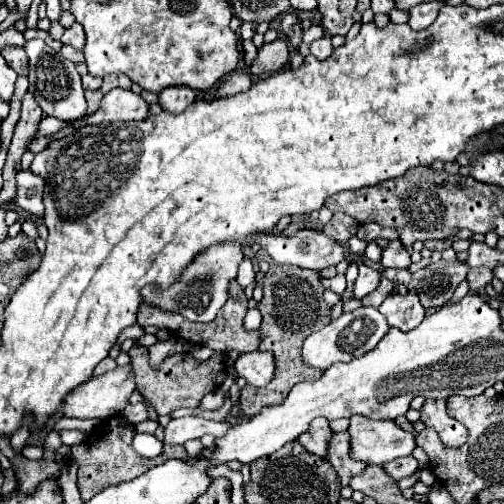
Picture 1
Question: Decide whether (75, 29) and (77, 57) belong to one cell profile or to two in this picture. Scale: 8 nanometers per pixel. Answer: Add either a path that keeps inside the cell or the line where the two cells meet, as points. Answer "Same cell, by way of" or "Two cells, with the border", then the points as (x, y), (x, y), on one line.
Two cells, with the border (64, 44), (83, 50)

